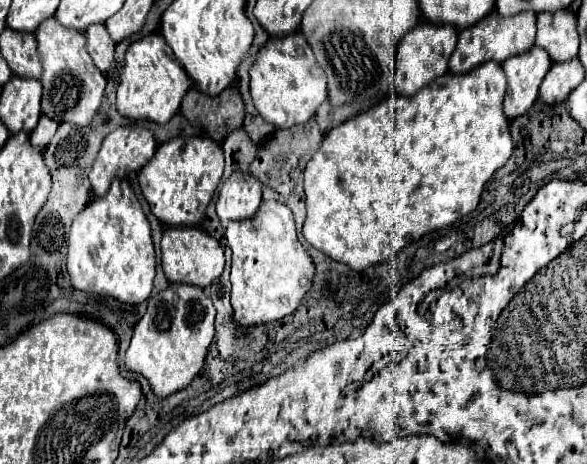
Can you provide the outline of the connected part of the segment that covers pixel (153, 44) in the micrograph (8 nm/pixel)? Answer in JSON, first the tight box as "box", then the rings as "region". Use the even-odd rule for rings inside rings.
{"box":[116,34,192,124],"region":[[[148,34],[130,44],[126,52],[124,68],[120,70],[120,82],[116,90],[118,112],[132,120],[152,120],[158,124],[166,124],[178,110],[182,96],[190,86],[192,80],[188,78],[186,70],[174,60],[166,40],[160,34]]]}

